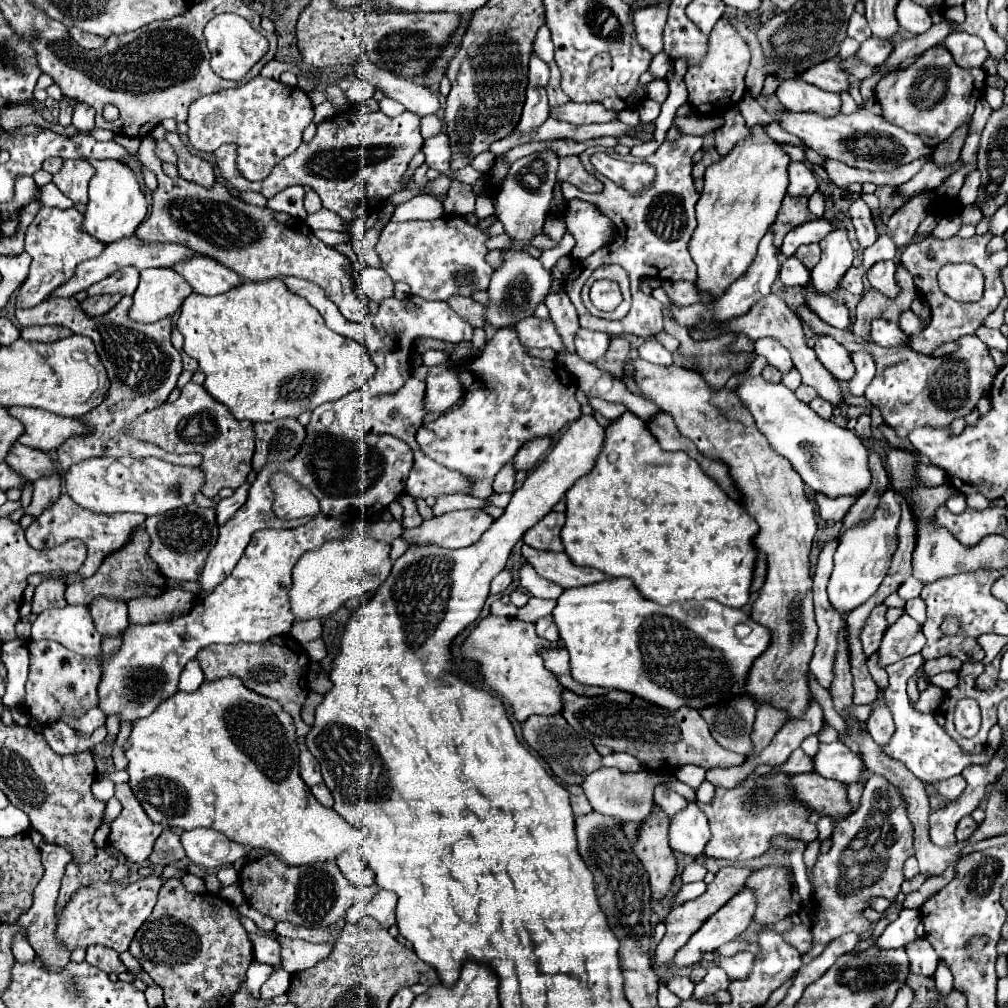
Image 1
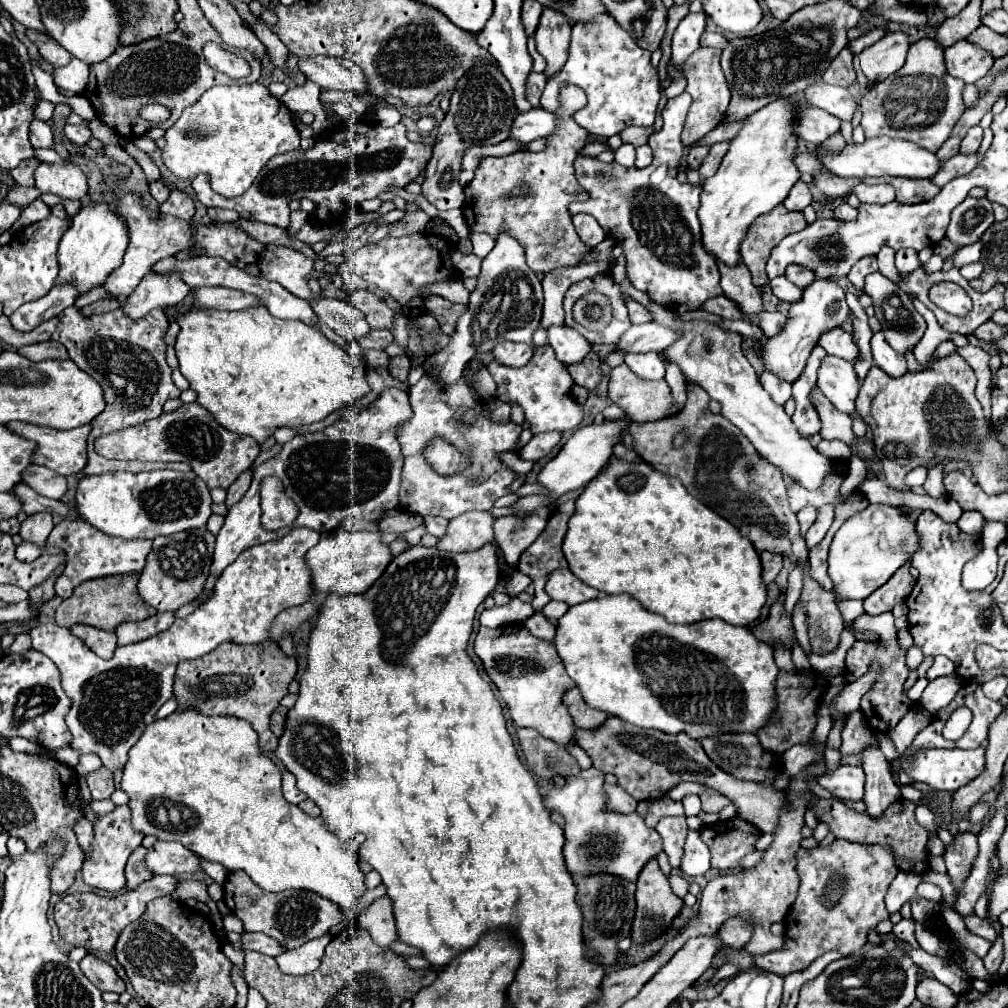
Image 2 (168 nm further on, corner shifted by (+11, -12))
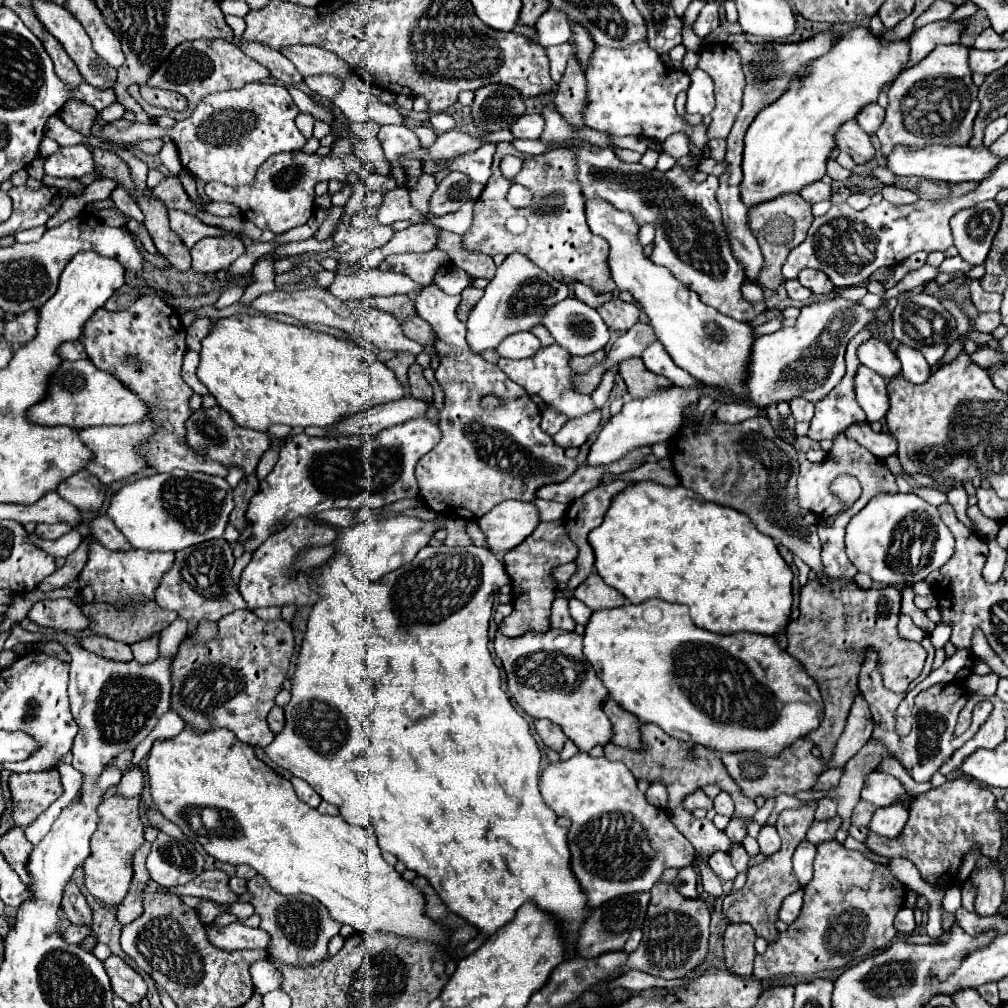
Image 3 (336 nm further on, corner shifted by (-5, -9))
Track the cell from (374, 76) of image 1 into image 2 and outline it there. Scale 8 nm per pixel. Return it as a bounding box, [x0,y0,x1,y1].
[300,56,368,94]

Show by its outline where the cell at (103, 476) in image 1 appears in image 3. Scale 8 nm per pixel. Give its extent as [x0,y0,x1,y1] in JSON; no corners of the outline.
[108,469,232,553]

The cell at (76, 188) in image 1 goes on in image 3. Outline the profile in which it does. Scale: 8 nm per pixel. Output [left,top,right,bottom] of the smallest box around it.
[44,145,94,179]

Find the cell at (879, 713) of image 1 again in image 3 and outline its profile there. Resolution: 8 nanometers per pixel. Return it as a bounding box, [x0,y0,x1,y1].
[868,803,908,839]

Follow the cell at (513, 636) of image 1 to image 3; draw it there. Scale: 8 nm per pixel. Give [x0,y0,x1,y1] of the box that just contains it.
[494,629,612,751]

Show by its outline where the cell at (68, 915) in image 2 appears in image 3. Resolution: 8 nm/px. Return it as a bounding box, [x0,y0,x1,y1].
[170,869,238,903]

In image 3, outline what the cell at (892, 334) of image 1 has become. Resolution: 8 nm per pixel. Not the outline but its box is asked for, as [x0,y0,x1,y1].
[896,345,932,383]

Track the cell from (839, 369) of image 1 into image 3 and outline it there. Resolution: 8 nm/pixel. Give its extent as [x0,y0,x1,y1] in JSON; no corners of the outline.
[854,365,890,423]

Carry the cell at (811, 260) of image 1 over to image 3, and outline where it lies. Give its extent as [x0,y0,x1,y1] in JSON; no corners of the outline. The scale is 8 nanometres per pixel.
[798,269,836,295]

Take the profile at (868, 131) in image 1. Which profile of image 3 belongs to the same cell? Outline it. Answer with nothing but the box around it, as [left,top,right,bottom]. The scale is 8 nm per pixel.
[886,145,1002,183]

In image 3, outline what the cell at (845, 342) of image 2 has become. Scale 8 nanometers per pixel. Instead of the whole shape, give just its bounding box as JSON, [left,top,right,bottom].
[858,339,902,379]

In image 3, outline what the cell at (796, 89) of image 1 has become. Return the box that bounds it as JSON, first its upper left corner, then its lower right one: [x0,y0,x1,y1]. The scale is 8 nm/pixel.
[836,121,876,165]

